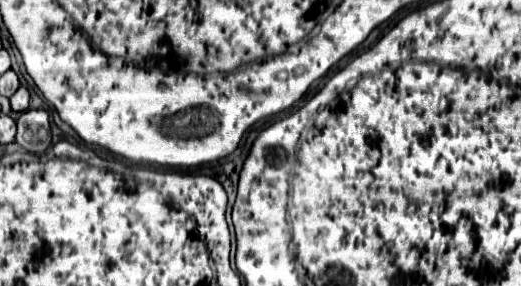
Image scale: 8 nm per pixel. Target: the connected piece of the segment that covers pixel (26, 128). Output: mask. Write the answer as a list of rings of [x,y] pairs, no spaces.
[[[25,110],[17,120],[17,144],[27,152],[41,154],[51,144],[49,114],[45,110]]]

